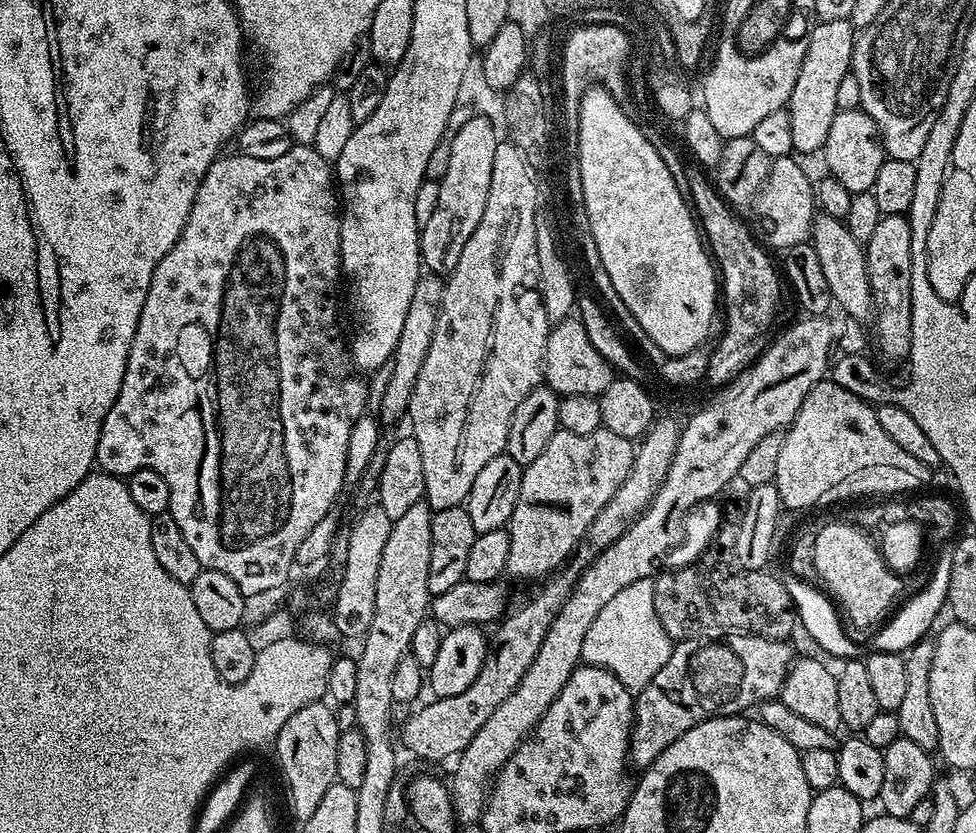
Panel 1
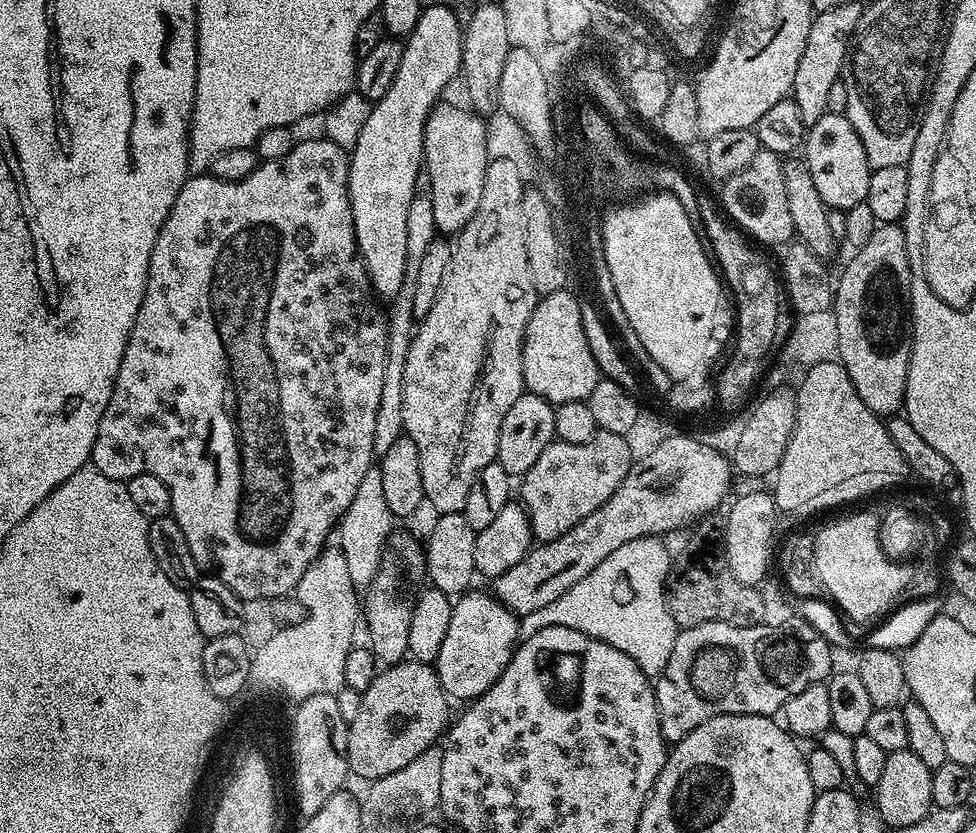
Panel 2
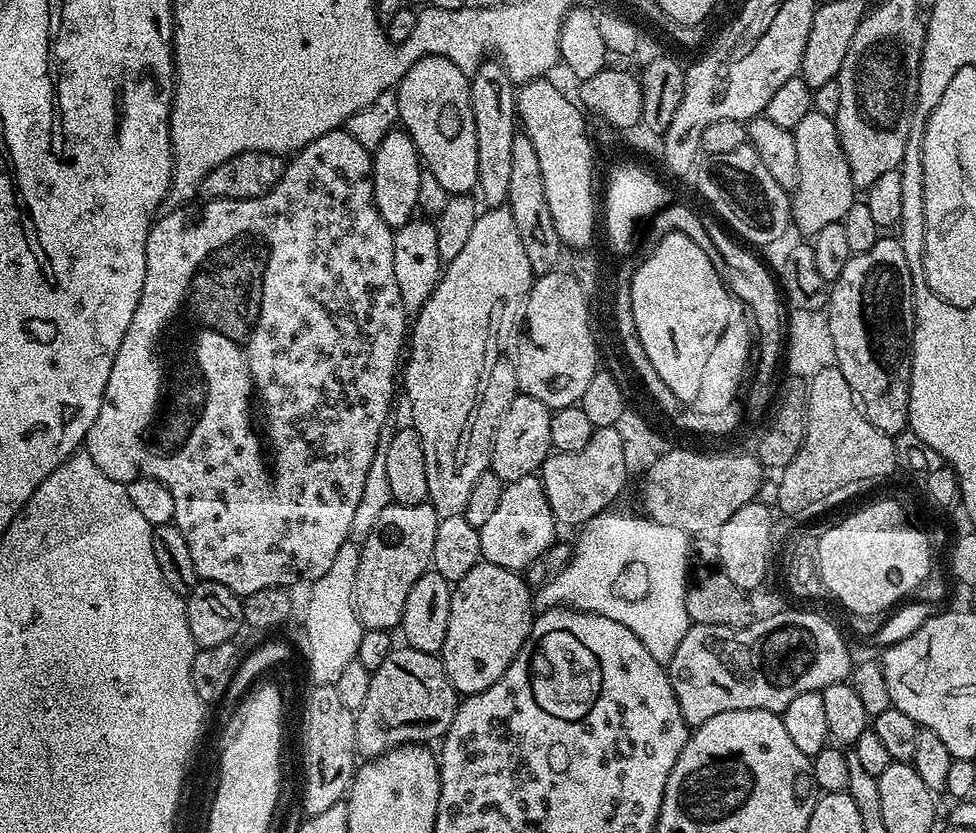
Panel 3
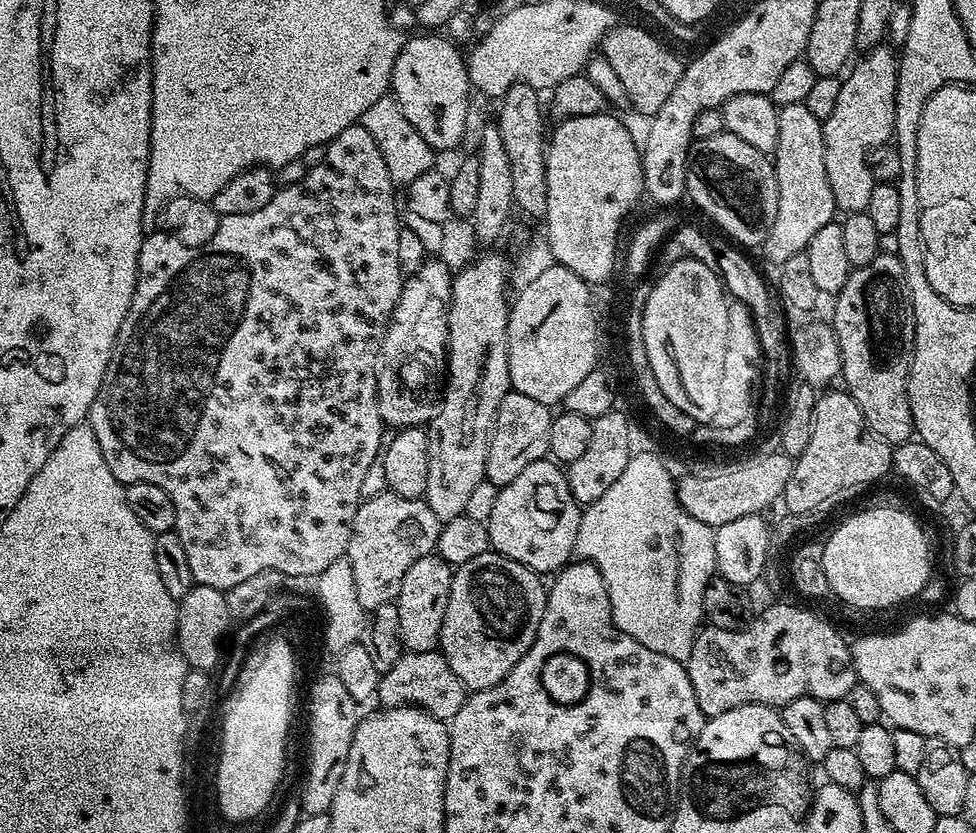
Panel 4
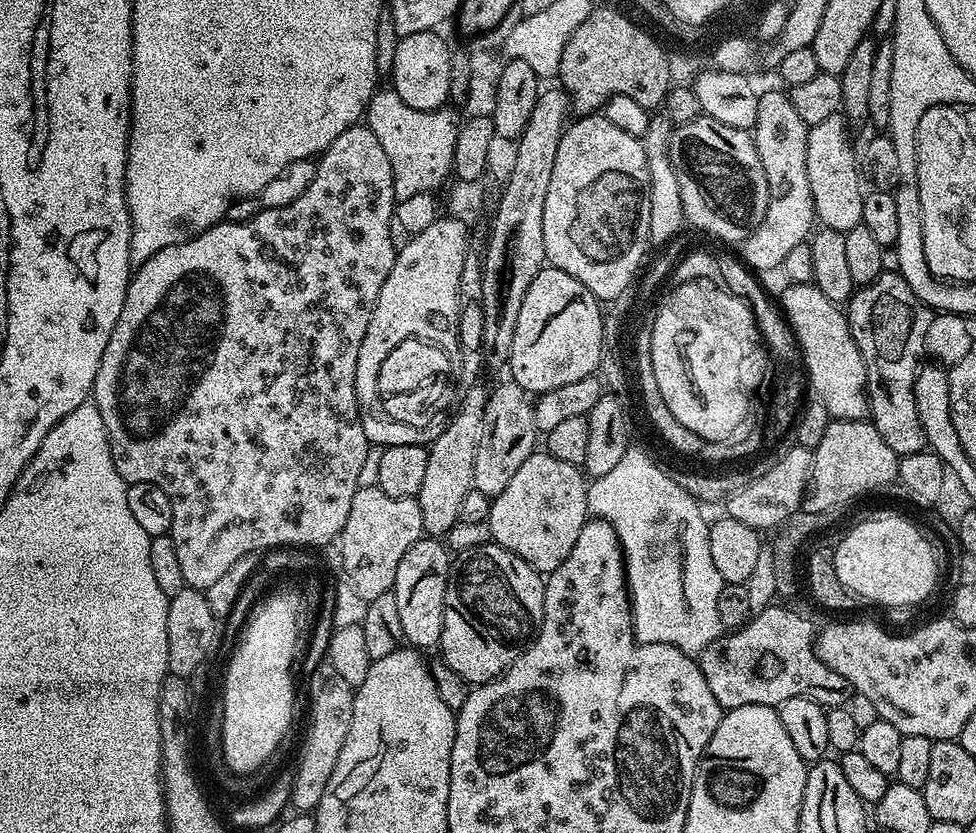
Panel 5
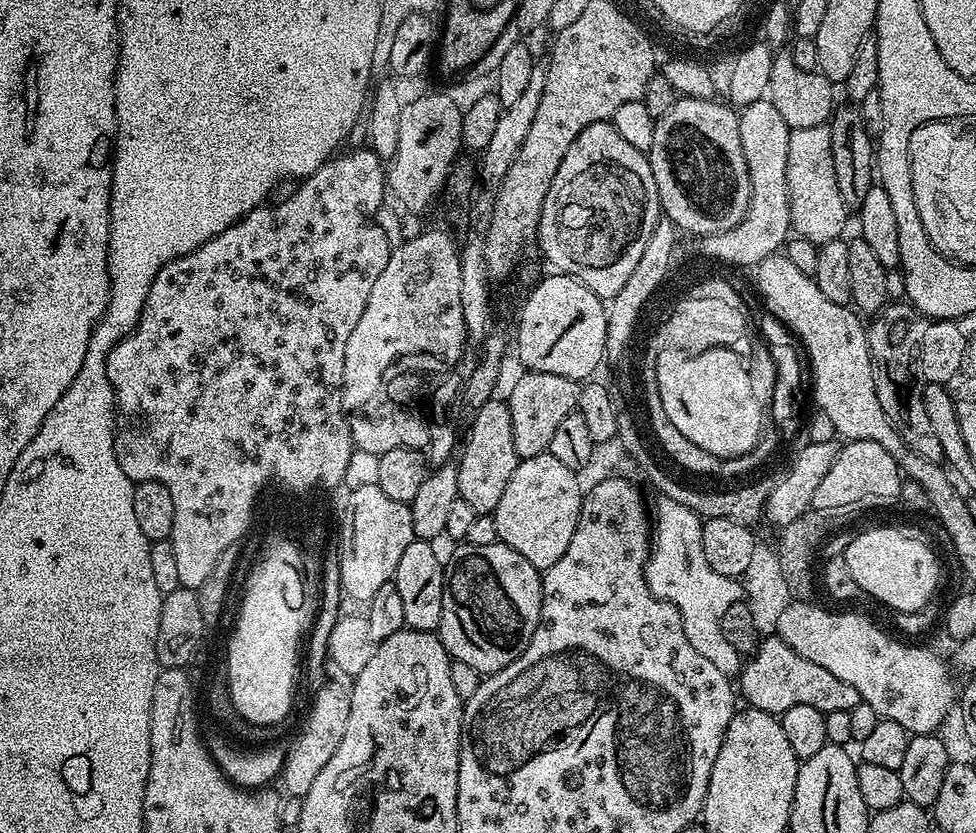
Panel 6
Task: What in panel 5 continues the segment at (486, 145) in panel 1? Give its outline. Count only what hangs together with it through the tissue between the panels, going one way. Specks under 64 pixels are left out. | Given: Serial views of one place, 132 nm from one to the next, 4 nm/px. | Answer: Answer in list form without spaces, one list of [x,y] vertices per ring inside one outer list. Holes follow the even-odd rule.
[[[432,31],[399,37],[390,75],[391,87],[396,90],[398,97],[406,105],[422,111],[445,107],[449,103],[448,95],[452,92],[452,52],[447,42]]]

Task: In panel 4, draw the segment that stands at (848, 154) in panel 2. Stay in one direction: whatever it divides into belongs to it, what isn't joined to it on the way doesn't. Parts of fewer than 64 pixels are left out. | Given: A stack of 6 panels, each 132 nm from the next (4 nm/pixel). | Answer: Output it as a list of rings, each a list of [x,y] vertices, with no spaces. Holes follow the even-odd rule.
[[[795,104],[780,109],[778,114],[778,146],[774,153],[776,177],[778,178],[778,218],[770,226],[770,234],[764,239],[762,251],[776,266],[784,264],[786,258],[798,254],[808,247],[810,238],[822,230],[822,226],[833,223],[838,209],[834,202],[834,190],[830,190],[830,178],[826,178],[826,150],[824,149],[824,125],[814,118],[805,104]]]

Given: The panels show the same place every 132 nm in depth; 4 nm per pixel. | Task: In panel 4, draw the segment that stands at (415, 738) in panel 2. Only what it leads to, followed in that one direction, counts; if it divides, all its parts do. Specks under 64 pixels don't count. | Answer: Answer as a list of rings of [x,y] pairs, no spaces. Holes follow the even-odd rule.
[[[438,650],[430,652],[410,652],[405,651],[390,666],[388,672],[381,675],[376,688],[375,699],[385,708],[402,708],[411,706],[422,708],[434,718],[450,722],[458,710],[462,710],[466,699],[466,689],[464,683],[450,670],[446,658]]]

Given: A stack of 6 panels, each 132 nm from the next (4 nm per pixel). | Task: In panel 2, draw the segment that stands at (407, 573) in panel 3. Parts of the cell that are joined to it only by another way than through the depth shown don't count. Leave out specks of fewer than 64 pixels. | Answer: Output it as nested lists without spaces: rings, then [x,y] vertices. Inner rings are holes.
[[[393,531],[388,539],[386,555],[383,558],[383,564],[377,572],[377,576],[370,585],[370,593],[362,604],[362,620],[366,625],[368,623],[367,647],[372,649],[372,657],[377,665],[387,666],[390,664],[399,664],[401,660],[408,656],[408,643],[410,642],[410,614],[412,613],[411,603],[406,599],[399,600],[396,597],[396,579],[400,572],[407,568],[425,567],[424,558],[425,545],[420,544],[408,532]]]

